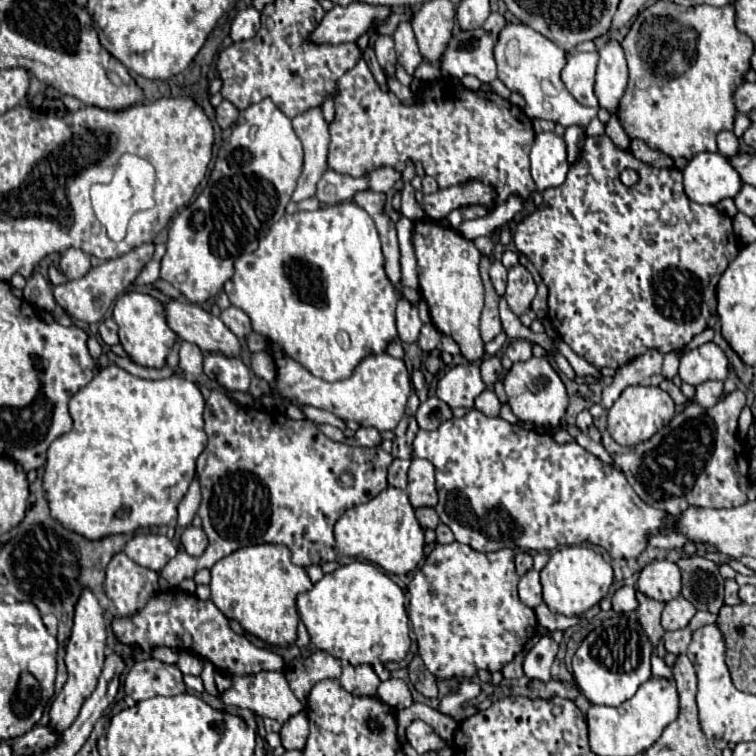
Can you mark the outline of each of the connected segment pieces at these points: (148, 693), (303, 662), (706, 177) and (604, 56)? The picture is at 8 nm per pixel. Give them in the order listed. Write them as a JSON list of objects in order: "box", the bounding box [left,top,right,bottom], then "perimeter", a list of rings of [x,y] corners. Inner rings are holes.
[{"box":[124,660,186,700],"perimeter":[[[158,660],[136,662],[124,680],[124,690],[130,698],[146,700],[152,696],[176,696],[186,692],[182,672],[174,664]]]},{"box":[284,650,340,704],"perimeter":[[[316,650],[308,658],[292,660],[284,672],[290,688],[302,704],[306,704],[306,698],[316,682],[324,678],[340,678],[340,674],[340,662],[322,650]]]},{"box":[684,154,740,204],"perimeter":[[[696,154],[684,168],[686,196],[698,204],[718,204],[722,198],[734,198],[740,188],[738,172],[722,154]]]},{"box":[596,38,628,110],"perimeter":[[[610,38],[600,52],[600,62],[596,70],[596,94],[600,106],[606,110],[614,110],[626,90],[628,84],[628,64],[624,50],[618,40]]]}]

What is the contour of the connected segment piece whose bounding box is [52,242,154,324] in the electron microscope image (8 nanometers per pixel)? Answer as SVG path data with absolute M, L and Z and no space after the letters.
M148 242L148 244L142 244L140 248L134 248L130 250L128 254L120 256L120 258L114 258L114 260L106 260L102 264L98 264L96 268L90 270L88 276L84 276L82 280L70 280L70 282L64 282L64 284L58 284L58 286L52 286L52 294L56 298L56 302L74 318L74 320L82 320L82 322L100 322L104 318L104 314L108 312L110 304L120 296L124 294L134 278L140 274L140 270L152 260L154 256L154 242Z

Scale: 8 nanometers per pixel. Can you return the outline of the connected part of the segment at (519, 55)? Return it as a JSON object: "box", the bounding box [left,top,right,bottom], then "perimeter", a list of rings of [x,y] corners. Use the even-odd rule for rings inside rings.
{"box":[494,24,598,126],"perimeter":[[[506,24],[500,30],[498,42],[494,46],[494,58],[498,64],[498,78],[510,88],[510,92],[518,92],[524,96],[528,108],[524,110],[530,118],[544,118],[552,120],[566,126],[588,126],[588,122],[598,114],[596,108],[586,108],[574,100],[574,96],[566,90],[564,82],[560,80],[560,72],[566,64],[566,52],[556,46],[552,40],[546,36],[538,34],[532,30],[528,24]],[[508,42],[516,44],[516,50],[510,48],[508,52]],[[510,56],[516,56],[514,60]]]}

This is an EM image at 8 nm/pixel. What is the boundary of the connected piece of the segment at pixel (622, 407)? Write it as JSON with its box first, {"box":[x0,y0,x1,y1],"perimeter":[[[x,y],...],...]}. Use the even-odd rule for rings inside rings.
{"box":[608,386,674,446],"perimeter":[[[630,386],[608,410],[608,432],[622,446],[636,446],[650,440],[662,426],[666,426],[674,418],[674,410],[674,400],[668,392],[656,386]]]}

